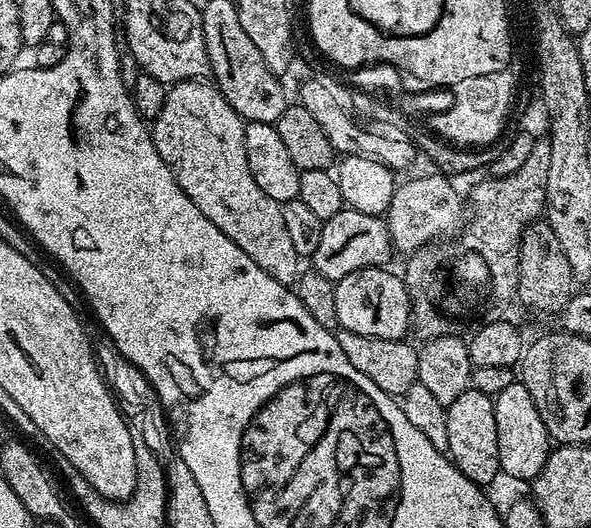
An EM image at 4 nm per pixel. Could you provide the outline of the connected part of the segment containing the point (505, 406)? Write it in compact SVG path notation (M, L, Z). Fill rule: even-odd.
M515 379L493 397L493 410L495 435L499 439L501 473L504 476L514 477L517 481L532 482L547 463L551 452L551 438L535 407L535 399L531 399L531 391L527 391L527 387Z

